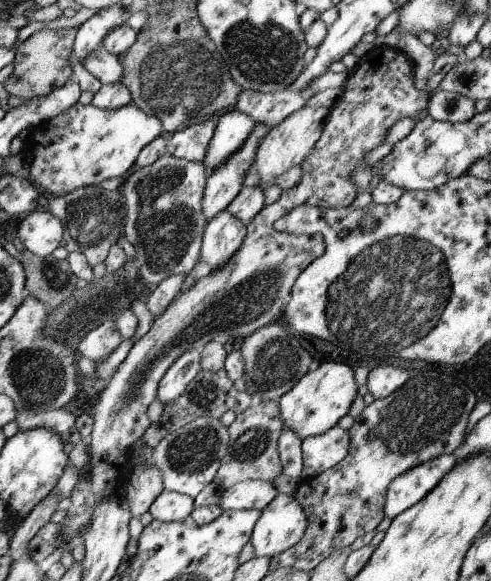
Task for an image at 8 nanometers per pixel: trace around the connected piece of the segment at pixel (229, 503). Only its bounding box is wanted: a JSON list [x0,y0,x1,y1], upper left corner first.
[218,480,278,512]

